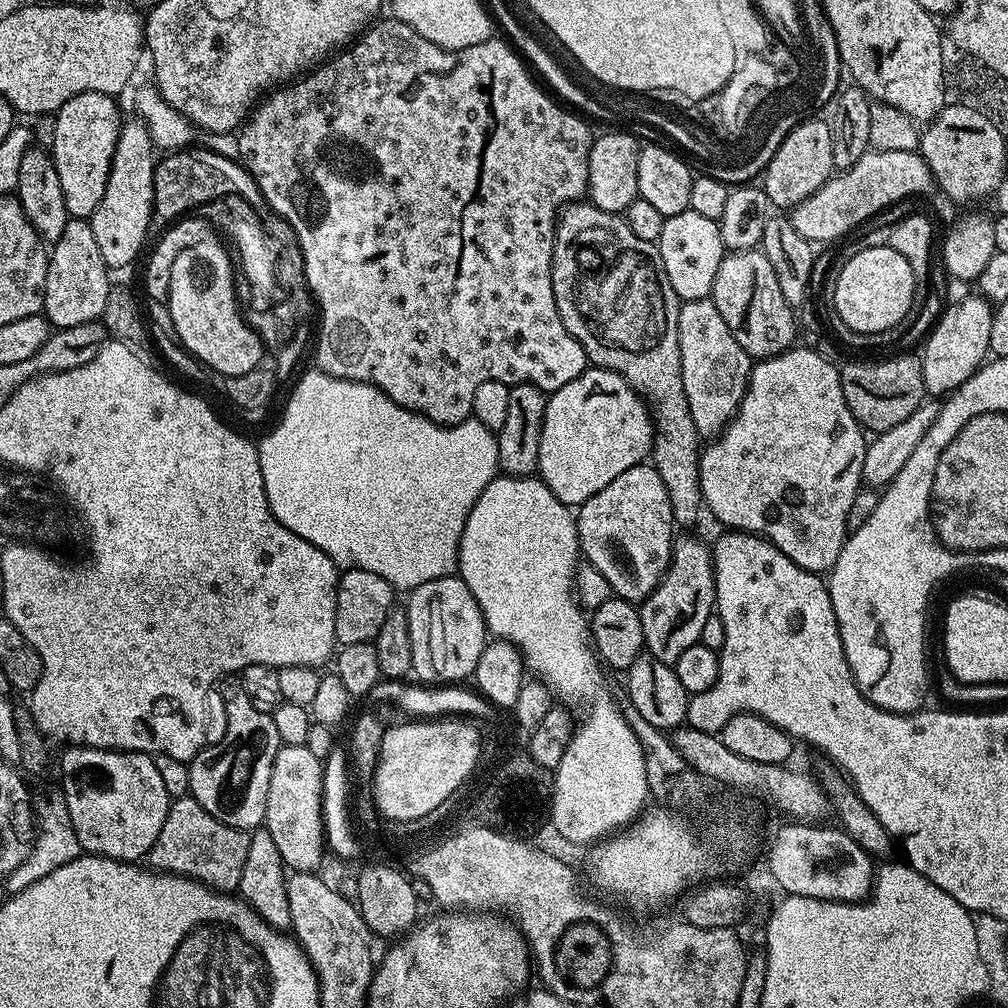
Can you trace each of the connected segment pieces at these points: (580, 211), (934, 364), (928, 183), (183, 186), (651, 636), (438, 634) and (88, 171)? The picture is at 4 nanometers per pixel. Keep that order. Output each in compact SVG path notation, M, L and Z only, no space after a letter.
M573 202L560 209L556 221L556 241L552 247L552 293L558 306L558 314L570 330L570 334L584 347L589 365L605 368L622 378L644 397L654 425L651 463L658 470L662 482L666 482L666 494L670 494L672 519L684 530L700 516L704 495L700 489L700 454L702 438L690 418L690 406L684 397L682 386L682 358L680 357L680 331L678 314L682 303L666 278L666 266L662 266L662 254L653 241L638 238L630 230L623 215L598 210L591 202Z
M979 294L964 296L957 304L952 304L940 316L940 321L932 328L932 333L928 336L928 341L924 344L924 352L919 353L920 365L922 366L922 382L924 383L925 393L932 398L944 398L963 388L968 381L980 368L981 364L989 359L990 353L990 326L992 325L992 314L994 308L989 301Z
M870 150L862 154L854 166L837 171L817 192L810 194L810 198L791 209L790 219L802 238L813 242L836 240L847 232L856 232L872 215L878 215L891 204L911 196L923 197L923 192L933 188L932 171L919 151Z
M189 146L179 151L169 151L157 159L154 170L154 206L148 227L149 237L159 238L177 220L192 214L188 212L194 211L195 208L196 211L203 209L204 205L214 198L223 196L243 198L255 210L260 223L264 225L264 231L273 241L295 241L296 235L290 222L286 222L286 218L279 216L266 202L262 190L256 185L255 178L248 173L243 163L223 157L222 154L214 153L203 146Z
M684 534L684 537L677 539L672 546L672 561L668 563L667 570L664 571L664 577L660 580L660 584L643 600L639 605L640 621L642 622L642 638L644 639L644 647L647 655L658 658L658 662L666 662L670 665L675 665L678 662L678 658L684 651L690 650L690 646L700 643L700 635L702 634L702 626L706 623L706 618L714 613L716 606L716 575L712 569L712 548L709 545L704 545L702 541L696 536L688 536L692 534Z
M459 574L434 578L434 582L422 582L422 586L411 589L407 593L408 629L410 630L410 650L412 651L411 675L425 685L455 685L464 682L475 673L478 658L482 658L482 650L486 643L484 615L474 602L474 594L470 594L470 586Z
M83 92L66 102L55 113L50 155L56 164L65 206L72 218L91 217L106 190L114 150L118 142L122 115L117 101L101 92Z

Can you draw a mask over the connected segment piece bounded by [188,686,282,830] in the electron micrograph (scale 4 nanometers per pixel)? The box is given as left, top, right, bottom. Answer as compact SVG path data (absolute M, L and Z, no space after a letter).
M239 687L224 692L228 699L228 725L220 741L209 743L188 764L190 786L188 791L214 818L245 830L255 830L264 823L266 790L270 790L270 770L282 747L278 730L274 730L271 715L254 710Z

